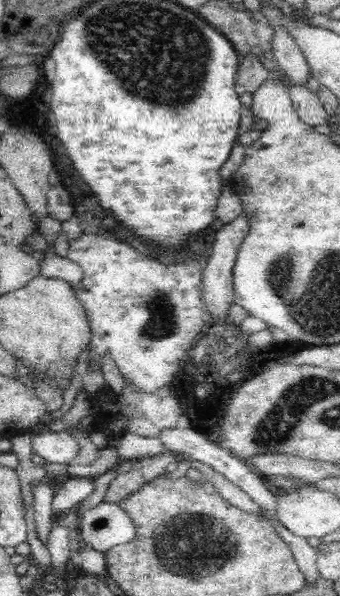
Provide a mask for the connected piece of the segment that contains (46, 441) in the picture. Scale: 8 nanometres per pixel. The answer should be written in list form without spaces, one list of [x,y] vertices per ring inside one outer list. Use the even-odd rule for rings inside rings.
[[[50,429],[32,436],[31,446],[34,455],[39,455],[41,460],[50,463],[65,464],[75,461],[75,453],[78,451],[78,444],[68,431],[58,433]]]

